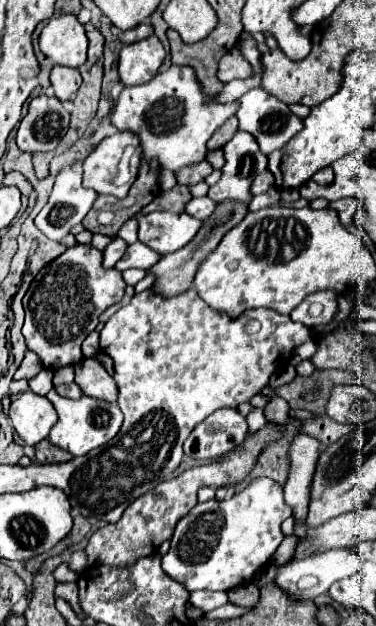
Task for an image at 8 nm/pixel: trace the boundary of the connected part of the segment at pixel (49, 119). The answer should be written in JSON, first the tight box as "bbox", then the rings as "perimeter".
{"bbox":[16,96,70,152],"perimeter":[[[36,96],[28,114],[22,118],[16,144],[22,152],[52,152],[62,142],[70,126],[70,114],[62,108],[62,102],[54,96]]]}

